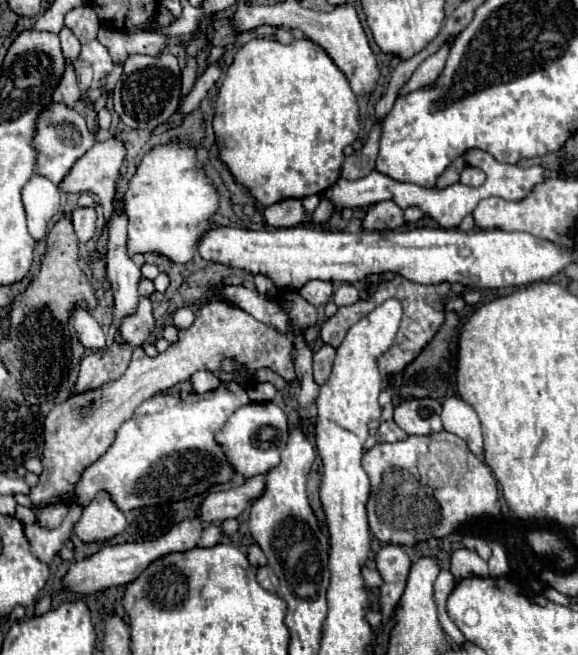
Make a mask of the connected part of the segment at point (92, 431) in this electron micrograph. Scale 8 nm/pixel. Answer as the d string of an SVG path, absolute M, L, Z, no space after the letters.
M297 292L283 294L279 298L279 306L289 316L289 332L273 330L269 324L255 320L251 314L227 300L211 300L199 310L195 322L189 328L177 330L177 342L171 344L163 354L149 358L143 348L135 348L131 364L119 380L103 384L101 388L89 390L85 394L69 396L67 402L55 406L45 418L43 474L39 476L39 484L31 488L29 494L33 500L37 524L47 530L59 528L75 498L75 486L83 470L107 452L115 440L117 428L129 420L133 410L149 396L155 396L157 392L163 392L177 382L189 380L189 376L197 370L209 370L219 378L227 378L219 372L219 364L225 356L231 356L237 362L249 366L249 372L257 368L273 368L287 382L295 380L291 340L293 336L303 334L307 328L315 326L317 308L303 300Z

